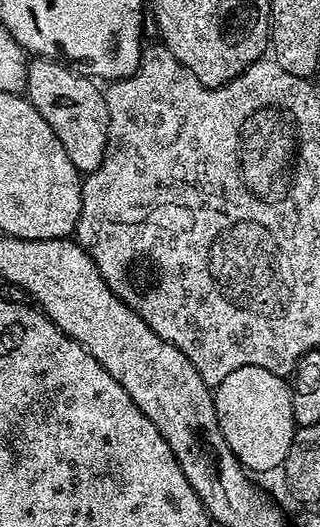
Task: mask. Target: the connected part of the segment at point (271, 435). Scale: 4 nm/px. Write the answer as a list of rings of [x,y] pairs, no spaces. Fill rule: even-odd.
[[[234,369],[226,381],[214,388],[214,398],[218,429],[237,461],[249,472],[283,468],[297,428],[289,380],[270,373],[270,369]]]

